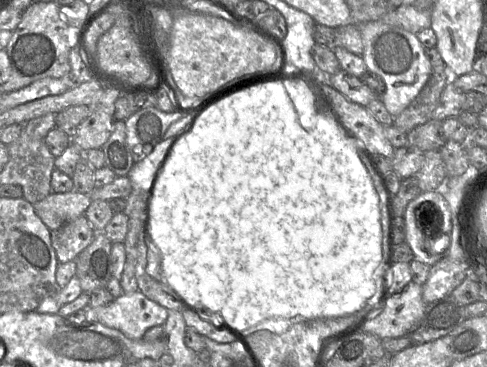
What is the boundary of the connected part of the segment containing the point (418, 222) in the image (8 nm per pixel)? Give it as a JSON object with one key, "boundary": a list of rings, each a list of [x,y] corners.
{"boundary":[[[440,191],[421,192],[408,204],[404,218],[405,241],[412,248],[415,259],[432,266],[445,257],[451,240],[452,215],[448,203]]]}

